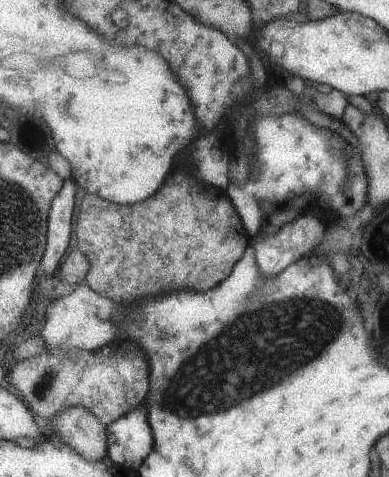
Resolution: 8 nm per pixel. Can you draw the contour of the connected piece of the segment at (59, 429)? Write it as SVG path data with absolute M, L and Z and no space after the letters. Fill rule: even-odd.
M72 406L62 410L50 420L50 426L54 428L54 437L58 436L62 442L65 442L74 448L78 454L83 454L84 458L91 461L99 461L108 455L108 427L93 412L84 406Z

